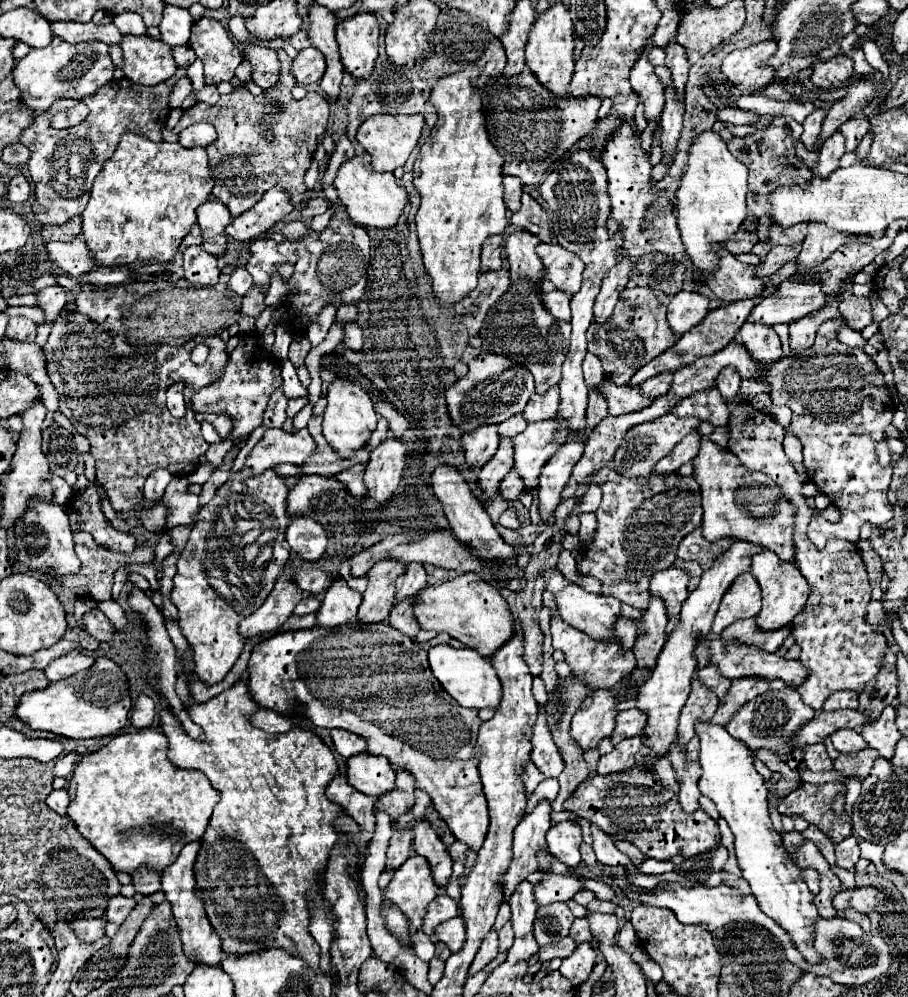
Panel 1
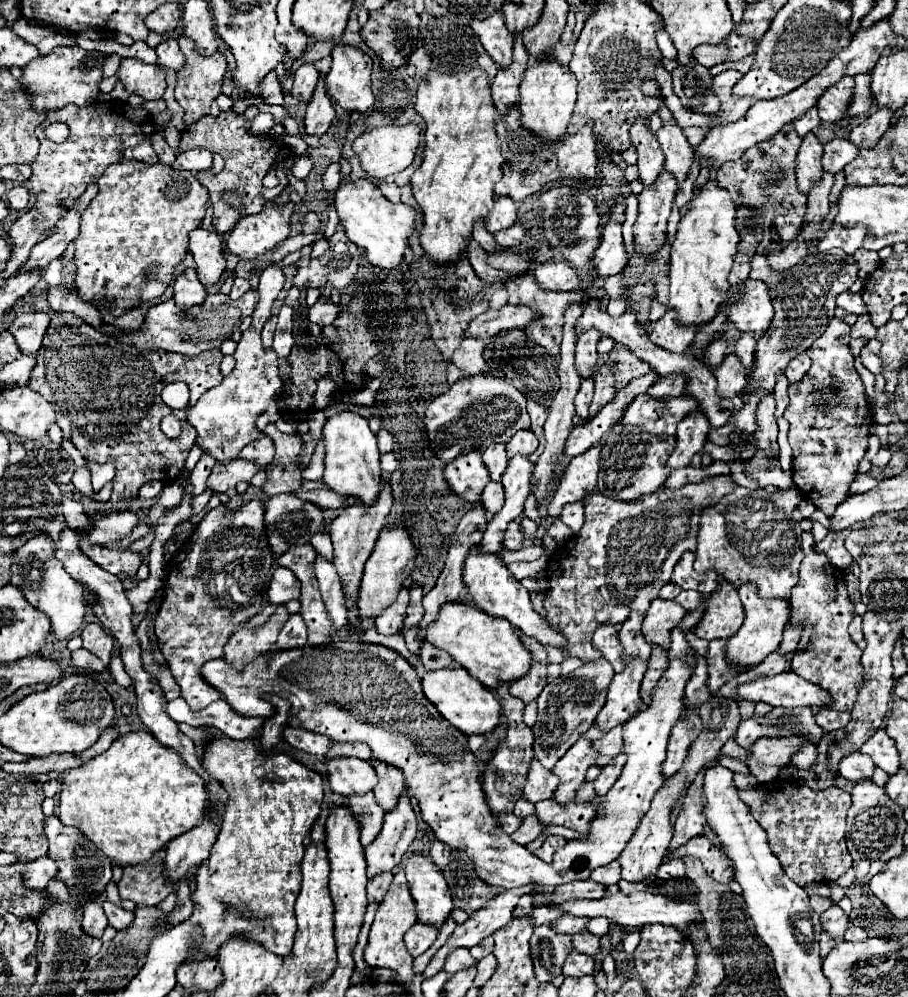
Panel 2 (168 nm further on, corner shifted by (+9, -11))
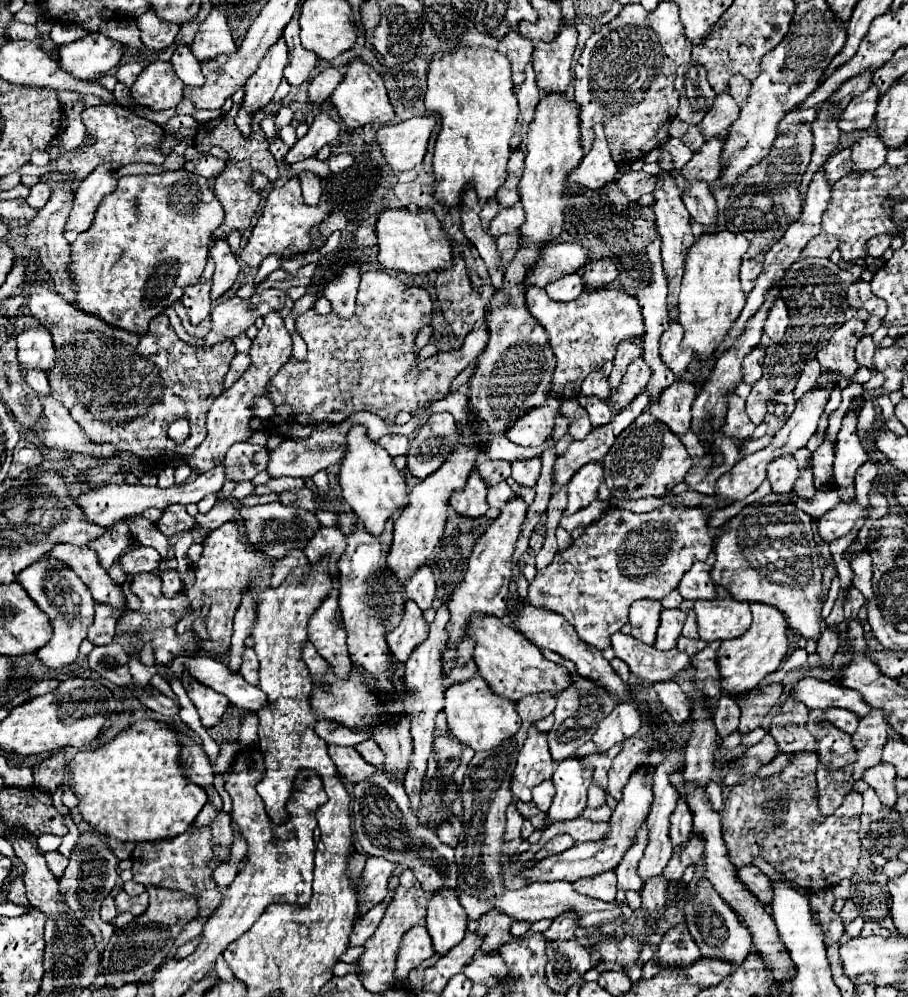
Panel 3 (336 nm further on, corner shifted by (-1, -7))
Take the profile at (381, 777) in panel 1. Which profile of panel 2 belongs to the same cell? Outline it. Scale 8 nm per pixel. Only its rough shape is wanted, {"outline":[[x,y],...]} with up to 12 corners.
{"outline":[[326,757],[330,789],[364,795],[378,781],[372,765]]}

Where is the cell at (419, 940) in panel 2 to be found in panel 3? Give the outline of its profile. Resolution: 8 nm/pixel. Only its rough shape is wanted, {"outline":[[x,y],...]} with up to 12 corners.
{"outline":[[424,925],[402,939],[394,979],[406,981],[410,969],[434,955]]}

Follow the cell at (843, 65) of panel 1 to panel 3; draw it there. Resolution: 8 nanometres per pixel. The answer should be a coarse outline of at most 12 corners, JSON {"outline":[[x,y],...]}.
{"outline":[[878,87],[848,103],[838,123],[840,131],[872,127]]}

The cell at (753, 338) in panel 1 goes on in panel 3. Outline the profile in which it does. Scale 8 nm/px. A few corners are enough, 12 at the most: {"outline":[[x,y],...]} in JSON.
{"outline":[[792,455],[768,465],[772,491],[788,493],[798,477]]}

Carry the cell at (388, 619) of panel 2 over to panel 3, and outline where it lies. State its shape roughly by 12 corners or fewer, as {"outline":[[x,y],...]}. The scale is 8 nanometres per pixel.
{"outline":[[406,599],[402,621],[388,633],[388,647],[406,661],[428,637],[422,609]]}

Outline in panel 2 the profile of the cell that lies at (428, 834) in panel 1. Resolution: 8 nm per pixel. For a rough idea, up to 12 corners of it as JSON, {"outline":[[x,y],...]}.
{"outline":[[424,855],[406,863],[418,923],[440,929],[454,903]]}

